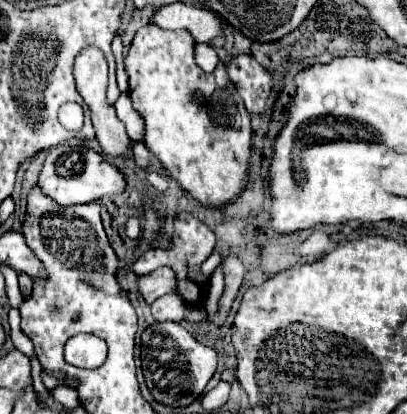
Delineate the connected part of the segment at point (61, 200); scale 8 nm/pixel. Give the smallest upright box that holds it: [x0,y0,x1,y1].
[37,143,125,205]

